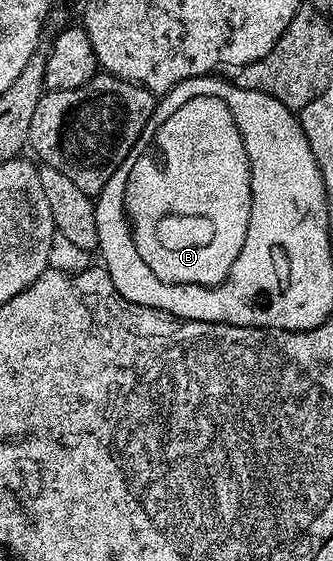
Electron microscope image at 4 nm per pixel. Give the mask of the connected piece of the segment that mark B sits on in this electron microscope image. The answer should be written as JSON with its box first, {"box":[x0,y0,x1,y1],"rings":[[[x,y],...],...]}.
{"box":[111,87,251,287],"rings":[[[178,87],[177,109],[173,109],[173,113],[169,113],[169,117],[151,115],[151,119],[147,123],[147,127],[143,127],[135,147],[131,147],[127,159],[123,159],[123,163],[117,169],[117,176],[113,178],[111,185],[124,197],[125,221],[129,225],[135,244],[138,247],[149,245],[149,253],[147,249],[149,269],[155,271],[155,275],[160,281],[166,281],[169,284],[208,287],[227,279],[227,275],[231,271],[231,263],[235,263],[235,259],[239,259],[239,251],[243,251],[243,239],[247,239],[247,227],[251,219],[251,171],[249,170],[247,149],[239,135],[239,127],[231,115],[227,103],[223,103],[223,99],[198,94],[193,87]]]}

